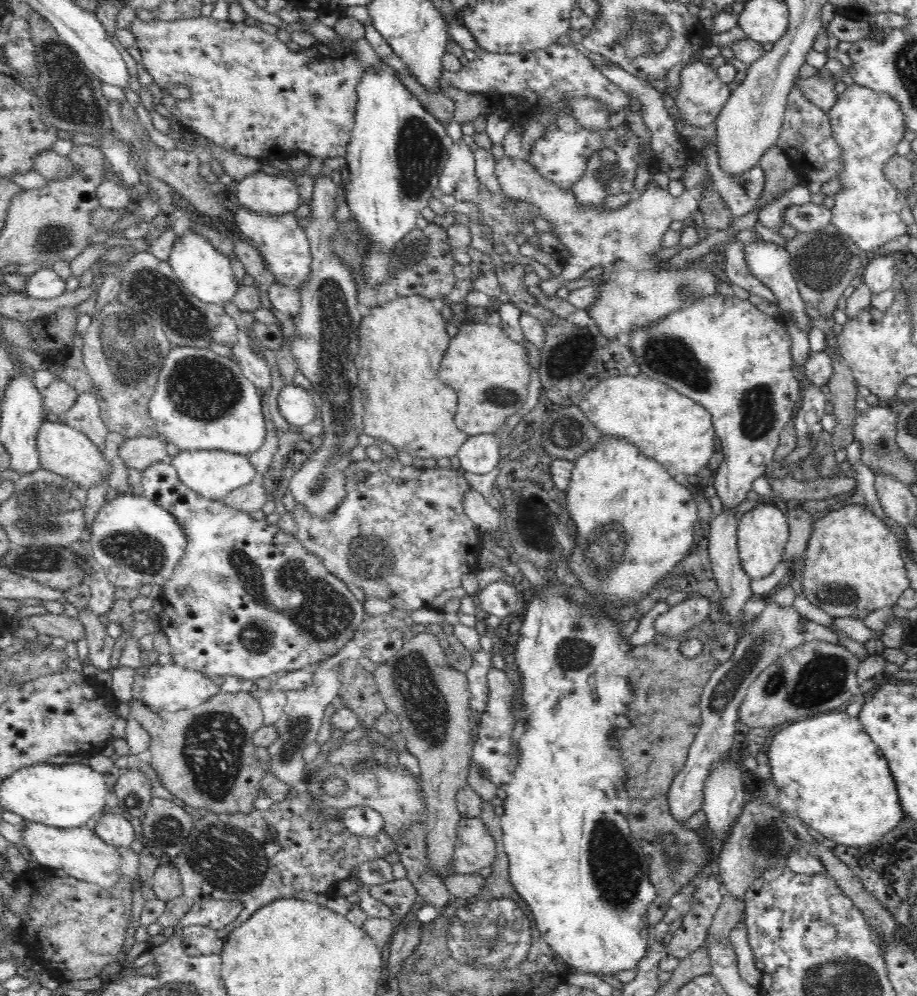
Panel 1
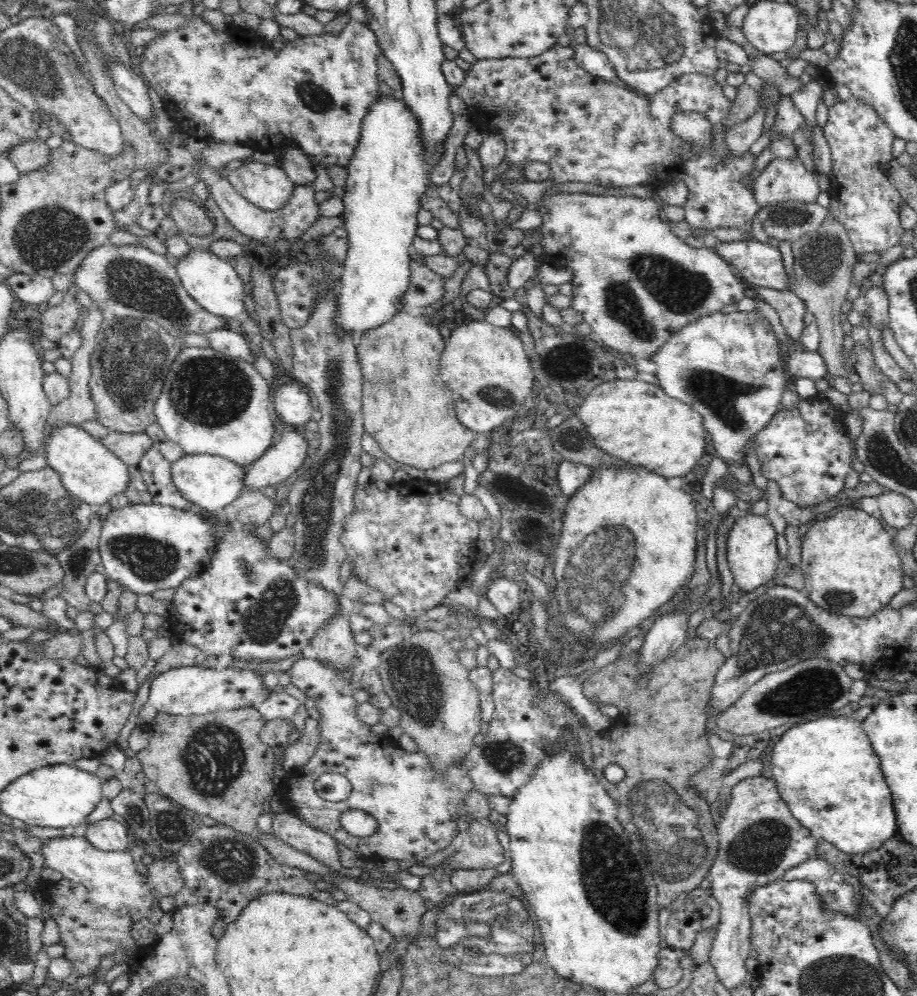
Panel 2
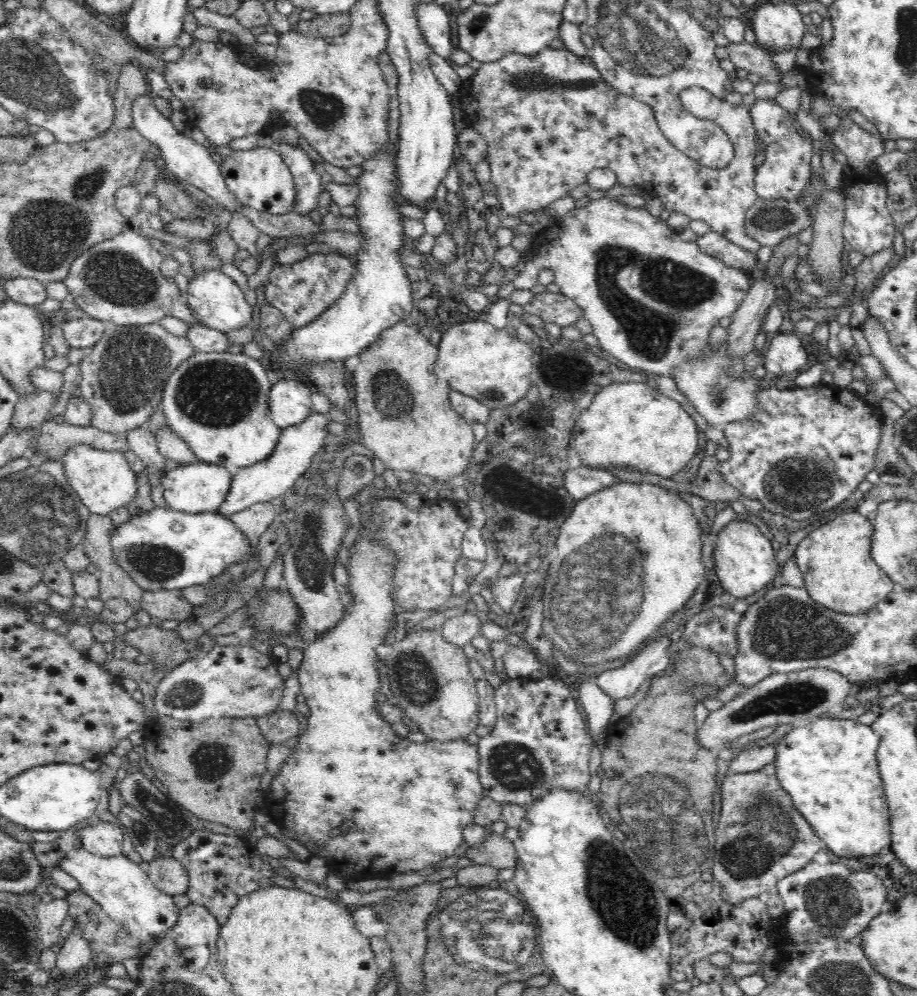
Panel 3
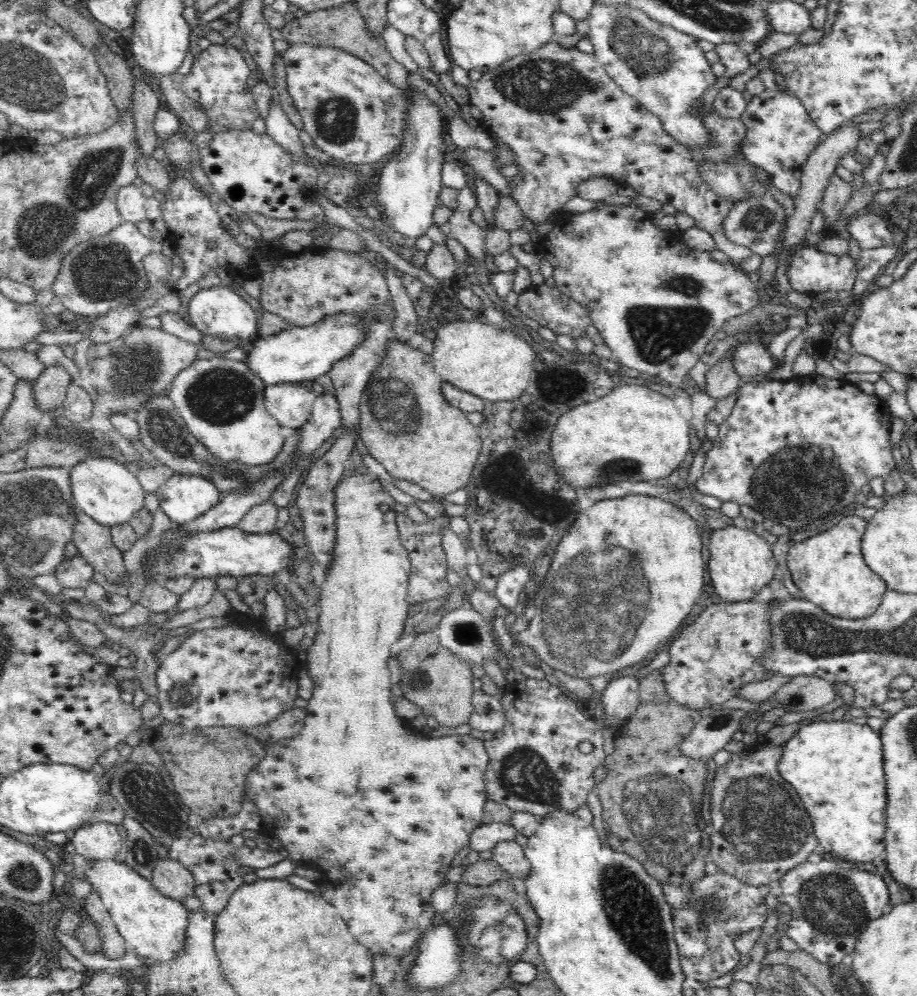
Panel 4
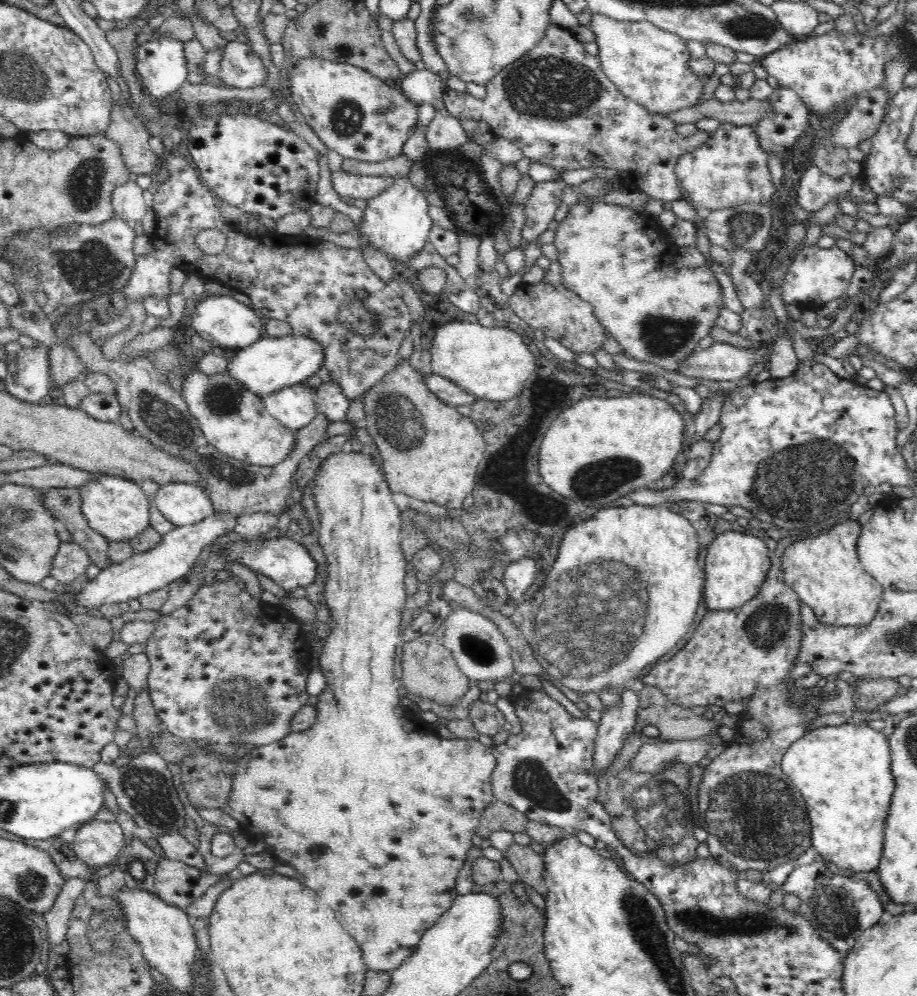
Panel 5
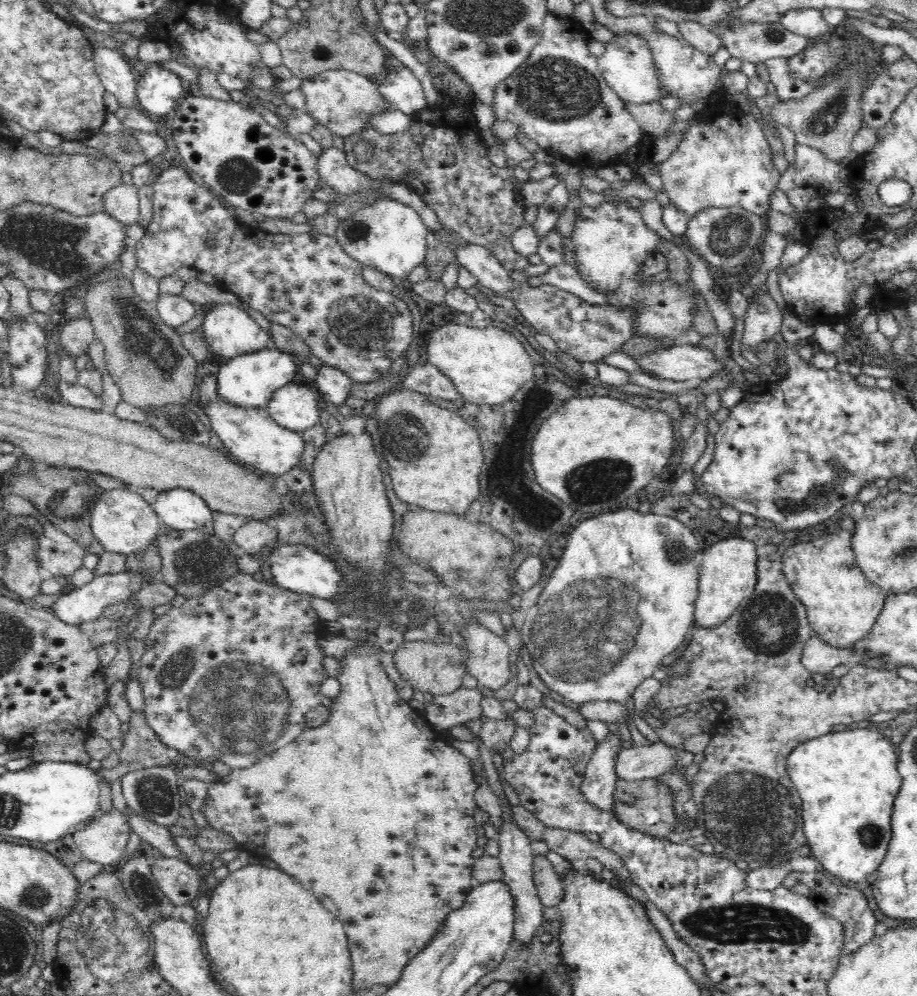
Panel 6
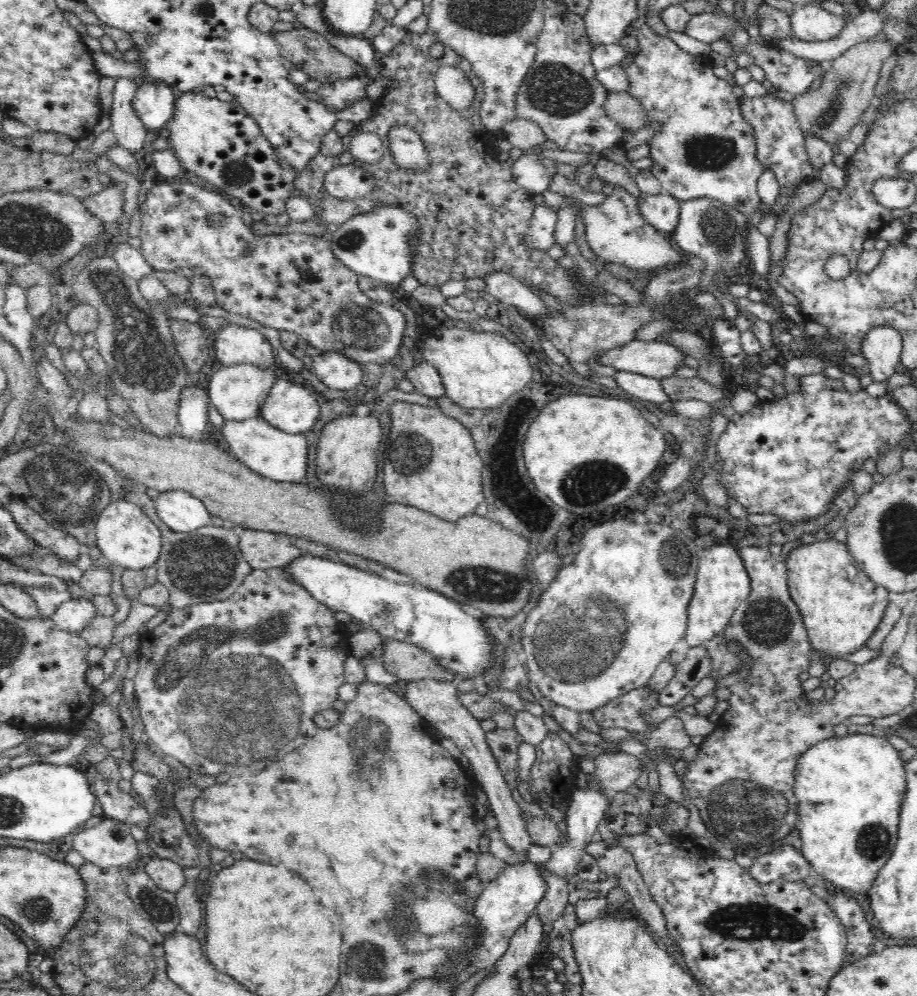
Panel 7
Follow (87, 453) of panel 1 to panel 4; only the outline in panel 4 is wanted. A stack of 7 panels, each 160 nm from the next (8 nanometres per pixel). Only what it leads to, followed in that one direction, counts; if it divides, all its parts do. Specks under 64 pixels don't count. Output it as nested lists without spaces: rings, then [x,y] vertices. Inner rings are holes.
[[[90,456],[78,462],[71,472],[71,489],[76,509],[110,528],[129,522],[144,507],[144,489],[134,471],[114,458]]]

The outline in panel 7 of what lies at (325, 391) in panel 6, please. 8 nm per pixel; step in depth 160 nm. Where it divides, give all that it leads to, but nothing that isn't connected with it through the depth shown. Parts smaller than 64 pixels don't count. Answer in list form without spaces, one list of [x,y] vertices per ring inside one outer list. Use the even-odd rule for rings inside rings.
[[[322,351],[311,366],[312,373],[334,390],[352,391],[364,376],[364,366],[338,351]]]

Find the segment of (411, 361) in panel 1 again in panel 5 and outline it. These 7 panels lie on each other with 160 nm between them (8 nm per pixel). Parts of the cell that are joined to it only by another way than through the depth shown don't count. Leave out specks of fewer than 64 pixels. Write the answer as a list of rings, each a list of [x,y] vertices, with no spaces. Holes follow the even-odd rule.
[[[402,360],[393,372],[368,389],[362,395],[366,429],[380,451],[383,460],[380,465],[392,493],[407,494],[425,503],[435,502],[447,510],[464,508],[462,502],[468,494],[472,494],[474,474],[480,460],[484,458],[486,442],[469,417],[458,413],[454,407],[448,406],[430,392],[424,378],[426,376],[412,368],[410,362]]]

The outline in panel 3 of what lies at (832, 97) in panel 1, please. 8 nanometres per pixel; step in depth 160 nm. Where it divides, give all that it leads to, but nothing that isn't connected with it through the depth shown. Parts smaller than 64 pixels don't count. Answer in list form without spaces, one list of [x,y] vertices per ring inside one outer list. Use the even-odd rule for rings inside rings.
[[[747,42],[742,44],[729,43],[725,46],[728,56],[735,68],[746,69],[750,73],[758,74],[761,82],[780,82],[782,72],[775,69],[772,57],[765,53],[760,46]]]

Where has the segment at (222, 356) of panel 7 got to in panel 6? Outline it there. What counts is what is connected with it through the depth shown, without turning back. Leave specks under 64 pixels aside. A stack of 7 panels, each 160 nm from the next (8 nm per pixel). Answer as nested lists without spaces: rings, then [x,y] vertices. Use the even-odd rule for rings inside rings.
[[[213,304],[205,314],[205,319],[200,327],[204,335],[205,341],[209,345],[212,355],[224,356],[224,358],[232,359],[242,354],[252,354],[258,352],[262,348],[268,346],[269,333],[265,332],[243,308],[234,304]]]

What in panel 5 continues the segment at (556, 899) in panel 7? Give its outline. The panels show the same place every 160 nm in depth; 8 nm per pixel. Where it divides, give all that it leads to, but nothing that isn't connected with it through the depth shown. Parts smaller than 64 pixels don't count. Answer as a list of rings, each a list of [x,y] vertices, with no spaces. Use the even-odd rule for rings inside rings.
[[[514,844],[504,857],[512,864],[520,880],[536,890],[543,897],[548,894],[548,885],[544,881],[544,861],[530,846]]]

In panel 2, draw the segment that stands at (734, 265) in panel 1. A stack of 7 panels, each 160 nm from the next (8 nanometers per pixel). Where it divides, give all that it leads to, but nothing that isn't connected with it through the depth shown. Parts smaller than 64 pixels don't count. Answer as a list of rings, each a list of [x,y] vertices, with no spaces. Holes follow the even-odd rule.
[[[749,283],[747,285],[751,294],[760,296],[763,301],[776,309],[789,338],[798,340],[804,330],[804,314],[807,312],[802,298],[799,298],[793,291],[763,289]]]

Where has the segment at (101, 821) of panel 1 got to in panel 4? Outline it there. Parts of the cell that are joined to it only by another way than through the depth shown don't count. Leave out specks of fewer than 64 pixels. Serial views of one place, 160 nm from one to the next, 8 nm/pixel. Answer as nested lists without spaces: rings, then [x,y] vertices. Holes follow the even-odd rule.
[[[90,822],[88,825],[80,827],[68,844],[70,852],[83,856],[89,862],[114,859],[121,848],[122,836],[117,824],[112,824],[111,822]]]

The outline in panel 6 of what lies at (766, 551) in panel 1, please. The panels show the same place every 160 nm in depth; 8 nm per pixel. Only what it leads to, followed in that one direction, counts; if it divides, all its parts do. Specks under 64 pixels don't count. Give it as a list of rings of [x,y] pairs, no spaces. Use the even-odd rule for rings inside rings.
[[[728,538],[712,544],[703,544],[699,565],[699,593],[695,602],[694,624],[697,628],[714,628],[726,622],[744,599],[751,598],[757,583],[757,555],[756,544],[742,538]]]

